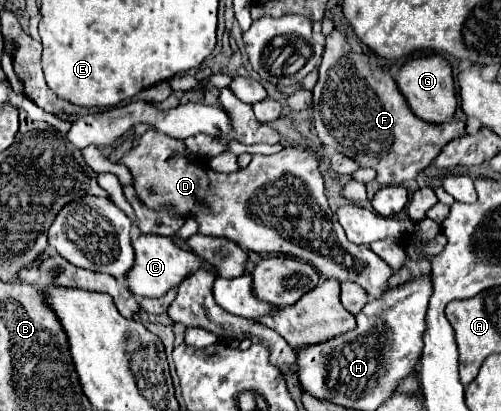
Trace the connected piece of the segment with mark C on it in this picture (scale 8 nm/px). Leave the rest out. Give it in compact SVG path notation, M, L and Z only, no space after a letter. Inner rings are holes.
M141 234L139 238L131 240L133 250L135 250L135 266L131 268L131 274L127 274L127 288L135 294L135 296L147 296L147 298L161 298L167 294L169 288L179 286L181 280L195 272L197 268L207 268L211 272L213 266L207 264L205 260L201 260L199 256L181 250L177 244L171 244L171 238L159 236L159 234Z

